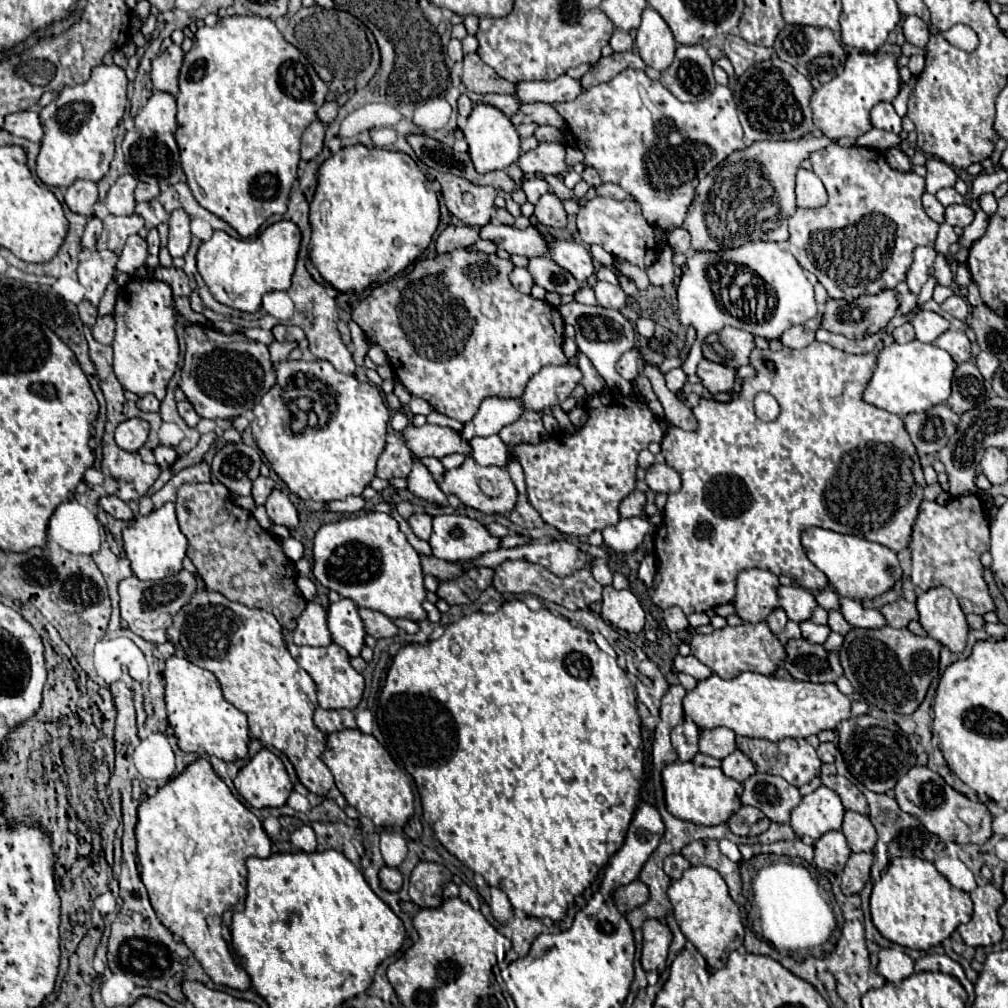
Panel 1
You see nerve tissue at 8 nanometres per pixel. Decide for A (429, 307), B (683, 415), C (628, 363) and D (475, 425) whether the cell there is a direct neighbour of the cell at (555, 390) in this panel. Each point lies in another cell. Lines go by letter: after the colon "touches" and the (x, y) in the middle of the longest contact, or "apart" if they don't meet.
A: touches (539, 371)
B: apart
C: apart
D: touches (520, 404)

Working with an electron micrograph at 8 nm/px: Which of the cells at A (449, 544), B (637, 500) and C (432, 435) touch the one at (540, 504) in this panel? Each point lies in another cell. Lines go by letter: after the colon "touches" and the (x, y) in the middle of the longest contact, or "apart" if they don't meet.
A: apart
B: touches (620, 502)
C: apart

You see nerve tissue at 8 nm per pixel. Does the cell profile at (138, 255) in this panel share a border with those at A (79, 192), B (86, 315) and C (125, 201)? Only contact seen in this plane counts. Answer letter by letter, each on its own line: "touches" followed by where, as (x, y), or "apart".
A: apart
B: apart
C: apart

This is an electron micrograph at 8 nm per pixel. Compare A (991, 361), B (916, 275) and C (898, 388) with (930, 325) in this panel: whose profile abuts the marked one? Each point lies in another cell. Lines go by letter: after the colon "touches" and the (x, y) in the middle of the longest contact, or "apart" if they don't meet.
A: apart
B: apart
C: touches (923, 341)

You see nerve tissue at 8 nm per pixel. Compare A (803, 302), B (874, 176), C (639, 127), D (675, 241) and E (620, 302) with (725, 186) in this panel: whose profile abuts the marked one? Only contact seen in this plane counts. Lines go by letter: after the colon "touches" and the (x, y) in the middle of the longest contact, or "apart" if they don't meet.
A: touches (726, 248)
B: touches (787, 223)
C: touches (703, 177)
D: touches (689, 236)
E: apart

